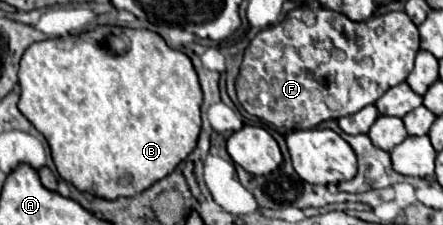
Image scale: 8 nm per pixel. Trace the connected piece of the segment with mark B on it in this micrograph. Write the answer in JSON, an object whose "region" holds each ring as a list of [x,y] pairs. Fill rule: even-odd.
{"region":[[[139,31],[137,35],[133,35],[131,47],[125,55],[111,55],[107,53],[97,41],[89,41],[93,39],[89,33],[81,33],[77,37],[57,37],[57,39],[45,39],[39,43],[33,43],[25,55],[21,57],[21,67],[19,67],[19,87],[21,87],[21,99],[19,99],[19,111],[33,123],[33,127],[47,139],[49,147],[51,147],[51,157],[55,161],[55,167],[59,171],[59,175],[73,183],[79,191],[101,197],[101,199],[117,199],[117,197],[133,197],[141,191],[145,191],[147,187],[151,187],[155,181],[163,179],[165,175],[169,175],[197,145],[197,137],[201,131],[201,115],[199,115],[199,107],[201,107],[201,87],[199,87],[199,79],[197,73],[193,71],[193,63],[189,61],[189,57],[181,51],[175,51],[171,47],[167,47],[167,43],[163,41],[161,35],[153,33],[153,31]]]}

